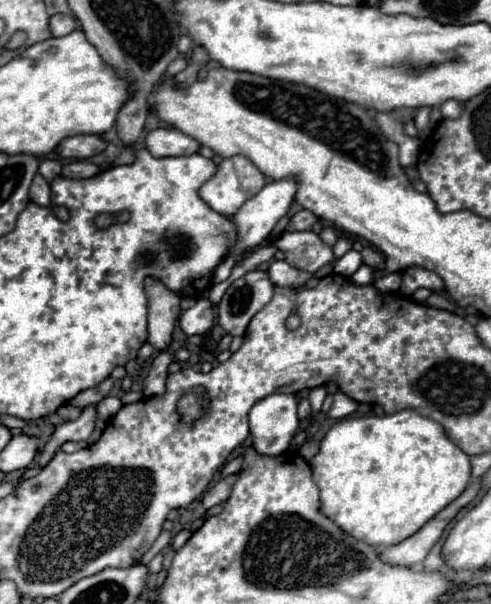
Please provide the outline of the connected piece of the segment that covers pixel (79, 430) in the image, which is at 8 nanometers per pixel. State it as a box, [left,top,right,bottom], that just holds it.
[52,403,98,445]

